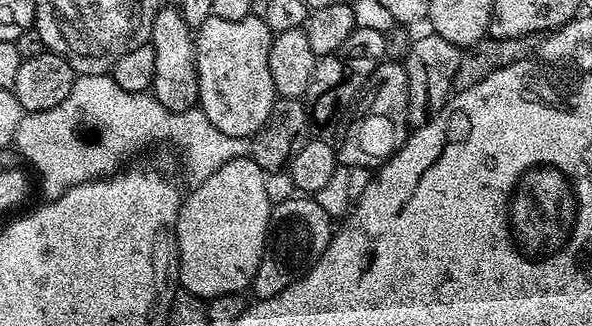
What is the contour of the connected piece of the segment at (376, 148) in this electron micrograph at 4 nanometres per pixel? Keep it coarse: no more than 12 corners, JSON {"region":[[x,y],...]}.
{"region":[[383,60],[336,127],[342,167],[379,168],[410,130],[407,72]]}

